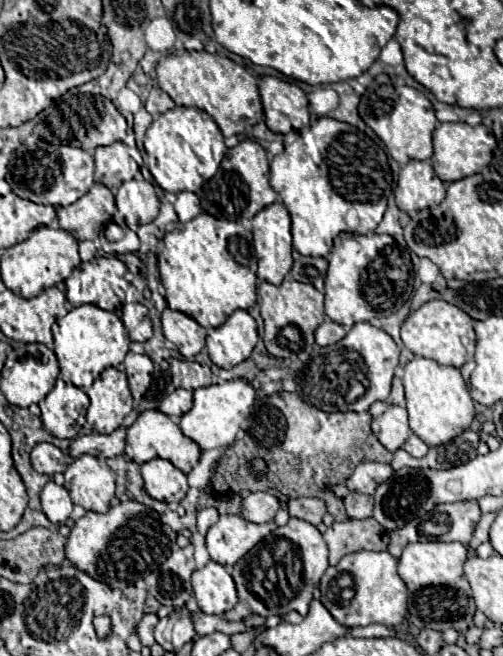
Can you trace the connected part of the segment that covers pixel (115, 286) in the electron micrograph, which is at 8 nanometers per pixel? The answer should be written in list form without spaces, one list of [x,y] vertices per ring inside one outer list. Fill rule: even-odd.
[[[99,256],[99,258],[93,258],[91,262],[83,262],[65,280],[67,300],[71,302],[71,306],[93,304],[93,306],[99,306],[99,308],[109,310],[109,312],[121,310],[123,298],[115,292],[123,292],[123,296],[125,296],[125,292],[130,287],[130,283],[124,278],[125,272],[127,272],[126,265],[114,256]]]

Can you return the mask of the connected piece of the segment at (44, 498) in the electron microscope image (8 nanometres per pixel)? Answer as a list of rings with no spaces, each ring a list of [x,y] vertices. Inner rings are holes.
[[[49,480],[45,484],[45,488],[41,490],[41,506],[43,506],[45,516],[53,524],[67,522],[73,512],[73,502],[71,502],[67,490],[63,486],[57,486],[53,480]]]

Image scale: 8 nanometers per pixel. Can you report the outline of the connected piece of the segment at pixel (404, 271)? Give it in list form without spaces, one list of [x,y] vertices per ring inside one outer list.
[[[341,232],[327,256],[329,270],[325,276],[325,314],[349,330],[357,322],[395,314],[413,292],[413,264],[409,254],[399,250],[387,234],[349,234]]]

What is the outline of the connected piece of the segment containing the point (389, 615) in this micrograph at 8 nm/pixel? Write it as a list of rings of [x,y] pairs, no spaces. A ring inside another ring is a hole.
[[[353,552],[341,558],[337,566],[329,566],[321,578],[321,604],[341,622],[343,626],[369,626],[369,624],[385,624],[397,626],[407,615],[408,590],[405,582],[397,574],[397,560],[389,552]]]

